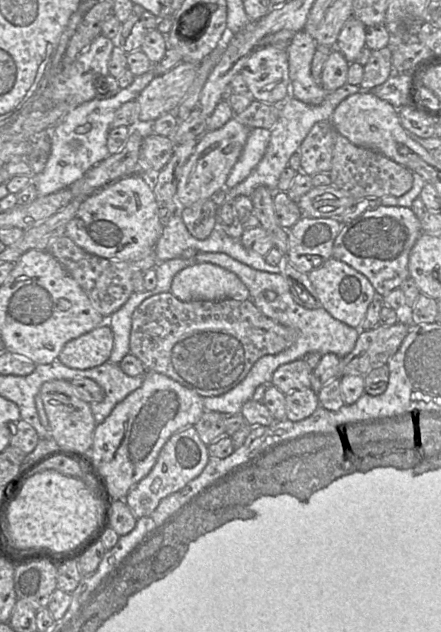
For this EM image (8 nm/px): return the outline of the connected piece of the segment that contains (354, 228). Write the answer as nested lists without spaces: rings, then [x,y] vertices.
[[[379,205],[366,210],[352,222],[342,224],[333,244],[332,257],[363,274],[377,296],[382,297],[409,278],[410,251],[421,234],[419,220],[410,208]]]

